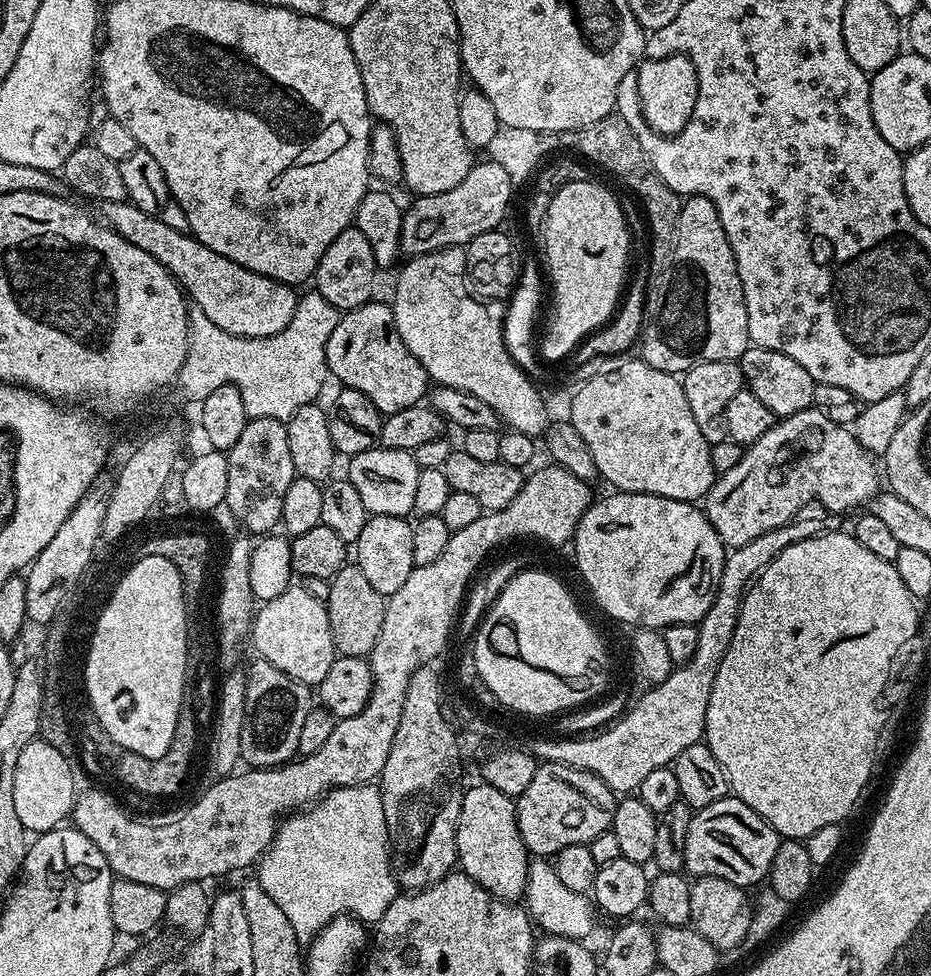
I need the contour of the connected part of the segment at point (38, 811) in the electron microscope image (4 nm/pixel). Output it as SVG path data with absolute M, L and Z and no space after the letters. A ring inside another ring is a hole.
M39 738L22 746L18 766L14 766L14 810L29 833L48 832L51 828L61 827L71 817L78 787L72 764L67 759L65 753L54 750L50 742Z

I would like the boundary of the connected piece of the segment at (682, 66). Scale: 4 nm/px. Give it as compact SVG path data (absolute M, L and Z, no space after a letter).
M673 54L653 60L645 58L640 61L635 74L640 109L646 122L659 136L679 134L694 110L694 102L698 102L698 78L688 57L683 54Z

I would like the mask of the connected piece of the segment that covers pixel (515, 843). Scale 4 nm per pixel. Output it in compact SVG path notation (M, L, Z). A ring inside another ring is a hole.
M477 782L461 795L460 817L456 823L456 859L459 871L465 872L492 896L516 902L525 895L530 853L518 830L513 797L483 782Z

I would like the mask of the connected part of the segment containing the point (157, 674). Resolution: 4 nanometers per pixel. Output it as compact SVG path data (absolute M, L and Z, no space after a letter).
M140 556L132 569L124 572L126 579L118 586L115 598L110 598L110 606L100 608L102 619L100 629L94 634L92 661L86 672L86 697L92 703L91 715L100 724L118 746L133 748L134 754L161 756L164 744L172 737L172 720L176 720L176 708L180 700L180 676L184 676L184 612L180 612L180 580L176 580L176 572L172 572L172 564L164 564L161 556Z

